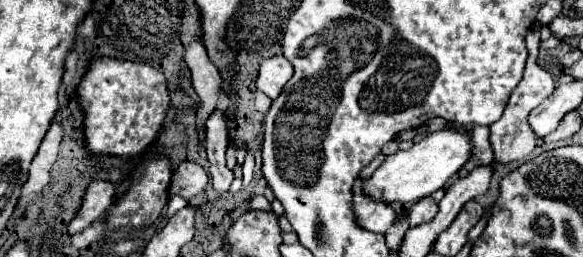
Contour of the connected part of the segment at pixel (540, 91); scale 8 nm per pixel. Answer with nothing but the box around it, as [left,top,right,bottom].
[489,26,555,164]

